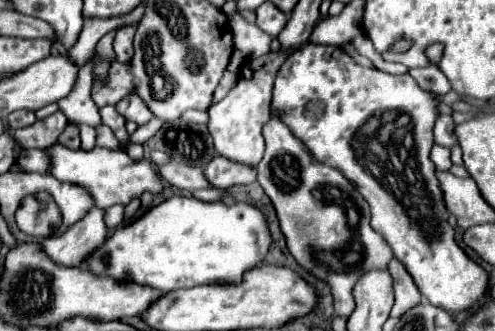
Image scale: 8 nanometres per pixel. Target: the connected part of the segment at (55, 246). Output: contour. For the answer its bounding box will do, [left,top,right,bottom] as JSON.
[40,207,106,267]

